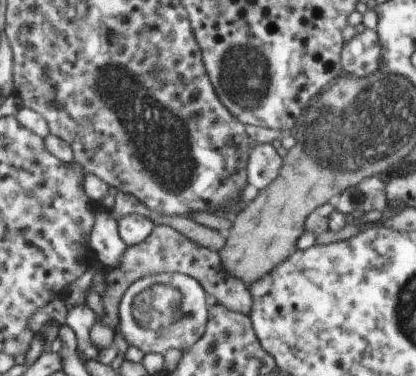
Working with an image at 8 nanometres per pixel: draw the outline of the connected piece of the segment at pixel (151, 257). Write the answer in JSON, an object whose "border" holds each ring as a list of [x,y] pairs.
{"border":[[[164,224],[155,225],[152,232],[140,244],[126,246],[120,264],[107,269],[106,292],[102,296],[104,315],[97,316],[97,321],[109,328],[116,329],[119,322],[119,302],[126,289],[142,277],[160,273],[182,273],[197,280],[206,291],[210,302],[218,302],[232,311],[249,315],[253,309],[253,297],[240,278],[234,278],[220,262],[221,252],[202,247],[189,239],[181,231]]]}

